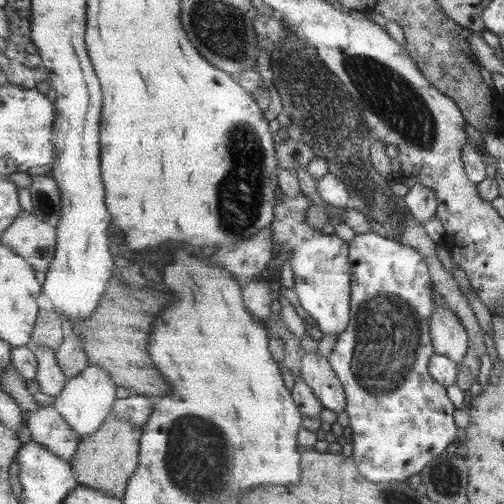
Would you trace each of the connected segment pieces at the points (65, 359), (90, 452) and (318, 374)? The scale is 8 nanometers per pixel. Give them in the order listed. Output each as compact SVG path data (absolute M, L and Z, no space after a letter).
M76 331L67 333L64 343L55 353L56 359L68 379L79 376L89 366L83 343Z
M112 415L101 424L95 434L88 434L80 440L74 457L70 460L80 485L100 489L103 493L123 501L128 488L128 480L139 464L141 426L130 424Z
M307 352L302 362L302 377L325 409L337 413L346 412L346 388L332 367L329 357L320 352Z

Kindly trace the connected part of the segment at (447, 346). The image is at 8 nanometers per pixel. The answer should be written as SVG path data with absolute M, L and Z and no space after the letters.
M434 306L430 333L437 354L451 357L457 364L464 359L470 336L462 320L449 307Z

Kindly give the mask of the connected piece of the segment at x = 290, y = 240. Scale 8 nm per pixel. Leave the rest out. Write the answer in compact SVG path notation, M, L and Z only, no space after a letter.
M302 192L299 198L289 198L285 195L275 207L276 219L273 222L275 235L274 248L280 252L293 249L293 256L288 261L294 272L294 292L297 294L300 304L305 308L316 322L323 334L339 336L350 326L352 315L352 272L350 265L350 243L344 241L336 234L323 234L319 229L306 223L306 210L313 206L312 200Z

